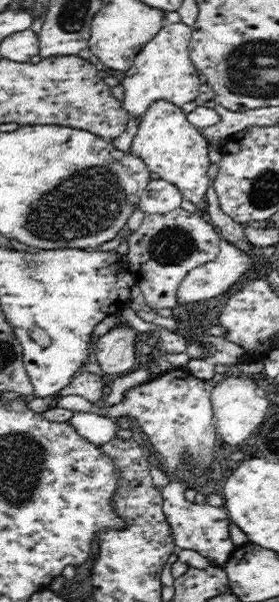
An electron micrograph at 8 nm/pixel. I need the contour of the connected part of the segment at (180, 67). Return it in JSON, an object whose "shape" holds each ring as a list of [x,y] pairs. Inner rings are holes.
{"shape":[[[182,21],[164,26],[155,38],[137,54],[129,76],[123,80],[125,98],[122,100],[124,110],[130,117],[141,120],[149,106],[155,102],[171,102],[182,108],[199,97],[200,86],[198,71],[191,61],[189,44],[192,28]]]}

